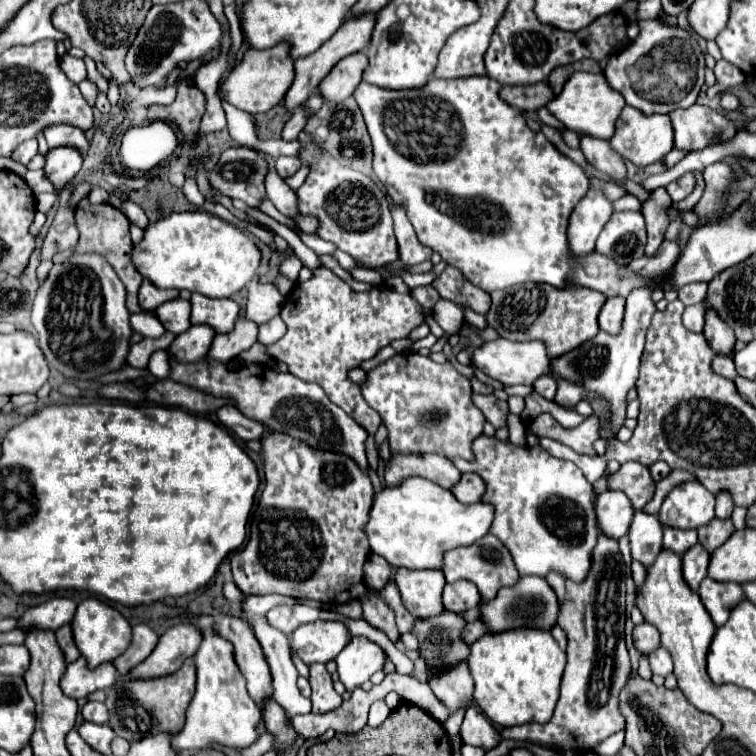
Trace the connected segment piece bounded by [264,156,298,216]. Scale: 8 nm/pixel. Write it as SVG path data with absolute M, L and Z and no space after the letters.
M264 156L268 160L268 176L266 176L266 194L268 198L274 202L274 206L286 214L286 216L296 216L298 214L298 200L296 200L296 192L292 188L288 188L284 184L284 180L278 176L276 168L274 168L274 158L272 156Z

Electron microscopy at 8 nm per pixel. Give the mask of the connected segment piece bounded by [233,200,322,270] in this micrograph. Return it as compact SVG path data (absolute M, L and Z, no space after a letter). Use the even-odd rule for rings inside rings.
M233 200L233 206L236 209L242 210L243 212L251 215L259 222L267 225L268 227L273 229L277 235L284 238L293 253L296 254L300 258L300 260L302 260L304 266L310 268L311 270L322 266L318 255L310 248L305 246L299 236L289 227L277 222L273 218L262 213L259 209L248 206L241 200Z

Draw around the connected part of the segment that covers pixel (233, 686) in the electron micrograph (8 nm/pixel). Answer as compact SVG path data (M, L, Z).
M212 628L202 630L204 642L200 644L198 652L194 654L198 680L196 680L196 694L188 706L186 712L186 724L184 728L172 738L172 746L176 750L186 748L210 748L212 744L226 746L226 748L248 748L258 740L256 726L262 718L260 708L256 702L248 696L244 678L234 662L232 644L212 632Z

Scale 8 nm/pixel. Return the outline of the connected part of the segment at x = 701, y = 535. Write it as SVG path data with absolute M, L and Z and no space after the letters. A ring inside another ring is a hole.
M714 518L708 526L698 530L698 542L700 542L700 546L704 546L708 550L708 554L712 554L716 548L720 548L730 538L732 532L734 532L732 520Z

